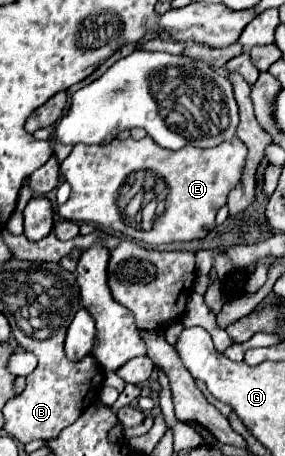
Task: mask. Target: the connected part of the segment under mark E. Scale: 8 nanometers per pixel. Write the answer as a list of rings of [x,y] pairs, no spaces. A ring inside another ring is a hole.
[[[148,136],[142,140],[116,138],[106,146],[76,146],[60,164],[60,176],[72,190],[58,214],[64,220],[94,224],[100,230],[118,232],[148,246],[198,240],[216,226],[216,212],[226,204],[230,190],[242,178],[246,154],[248,148],[238,138],[206,150],[184,146],[178,152],[160,148]],[[146,174],[158,178],[158,186],[154,182],[148,184],[144,180]],[[148,194],[152,194],[152,200],[160,198],[152,222],[144,222],[140,214]]]

